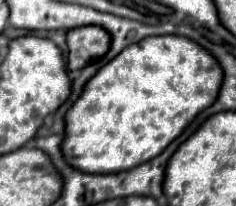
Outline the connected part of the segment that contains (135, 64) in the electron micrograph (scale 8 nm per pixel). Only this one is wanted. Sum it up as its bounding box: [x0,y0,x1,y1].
[62,35,220,173]

